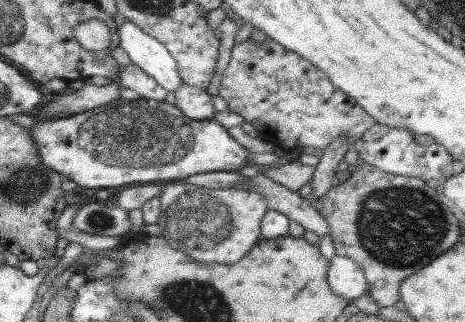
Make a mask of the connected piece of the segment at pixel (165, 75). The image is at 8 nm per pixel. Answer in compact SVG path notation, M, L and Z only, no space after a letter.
M127 20L117 27L117 32L119 46L128 53L132 63L148 73L158 85L174 93L185 84L178 74L178 64L166 46L144 33L136 23Z

